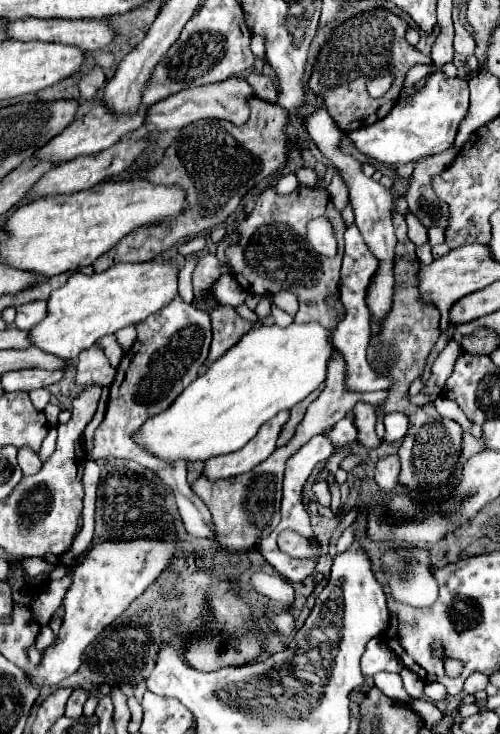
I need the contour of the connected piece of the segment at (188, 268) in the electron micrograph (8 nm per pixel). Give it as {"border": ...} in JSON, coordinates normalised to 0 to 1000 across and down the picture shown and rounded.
{"border":[[[396,351],[374,356],[358,371],[356,379],[356,398],[364,409],[376,414],[384,414],[386,388],[384,388],[384,372],[394,361]]]}

